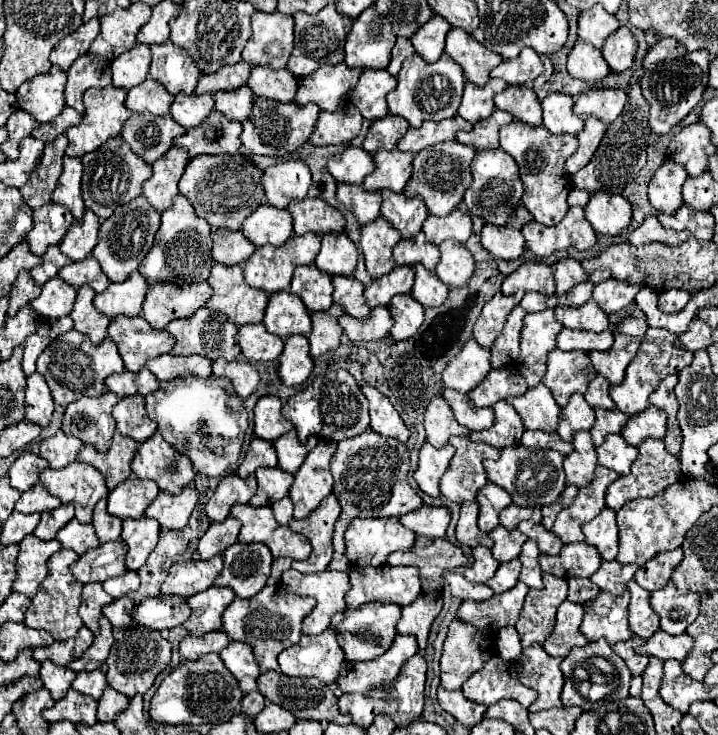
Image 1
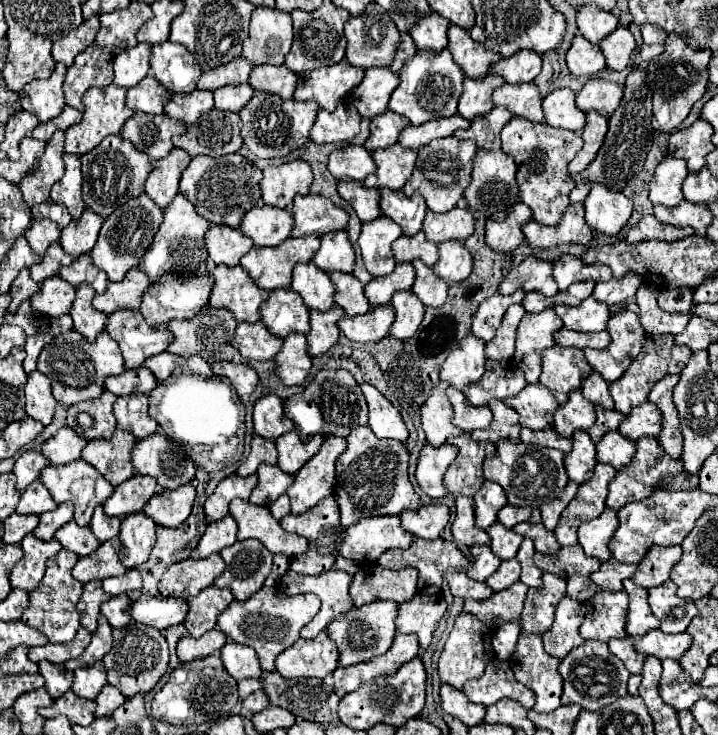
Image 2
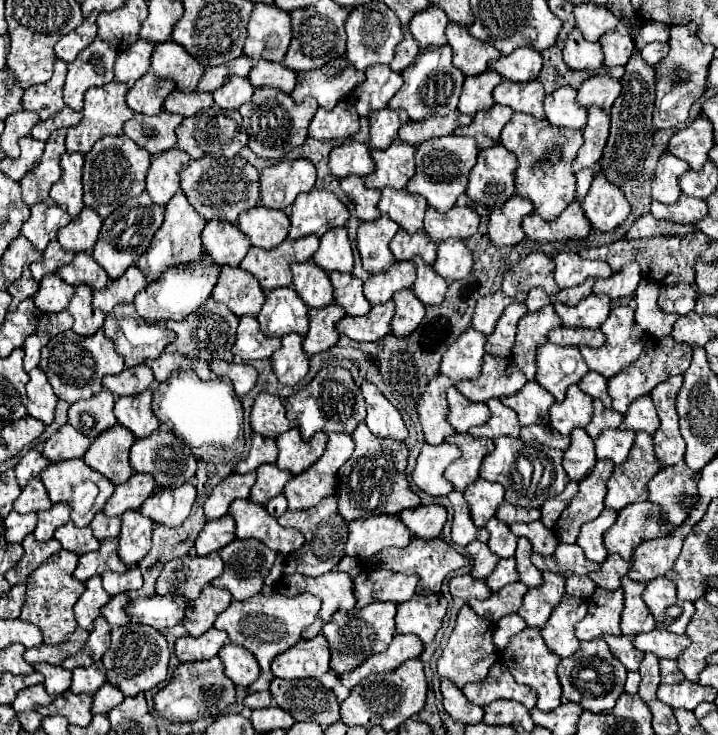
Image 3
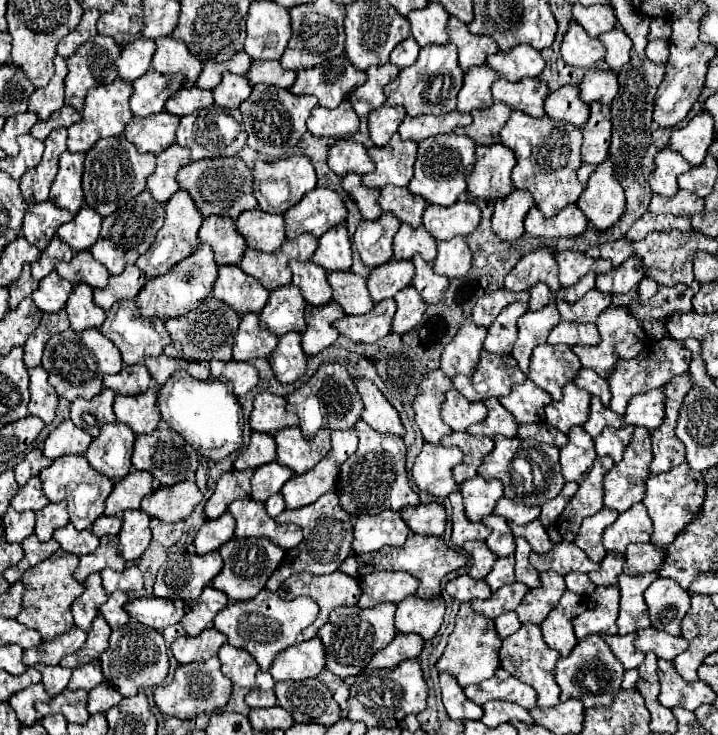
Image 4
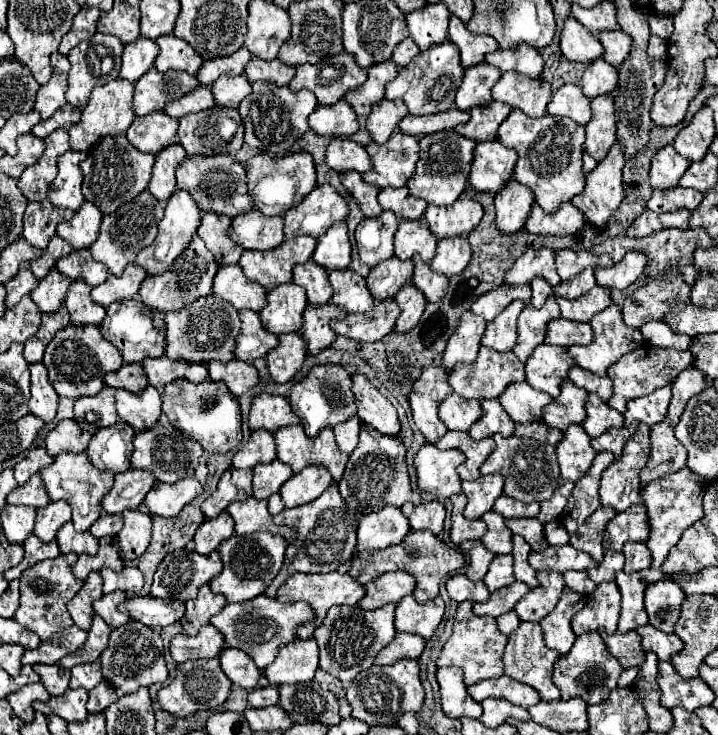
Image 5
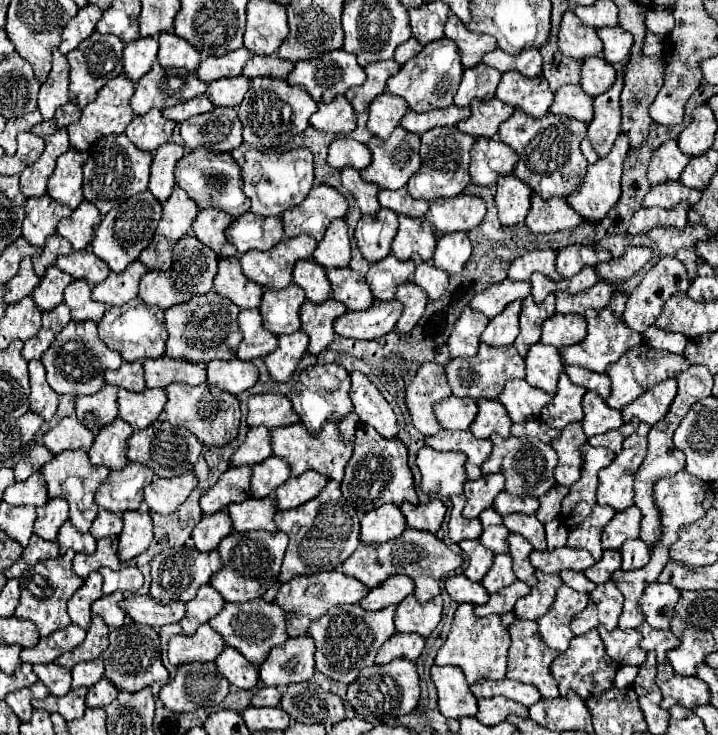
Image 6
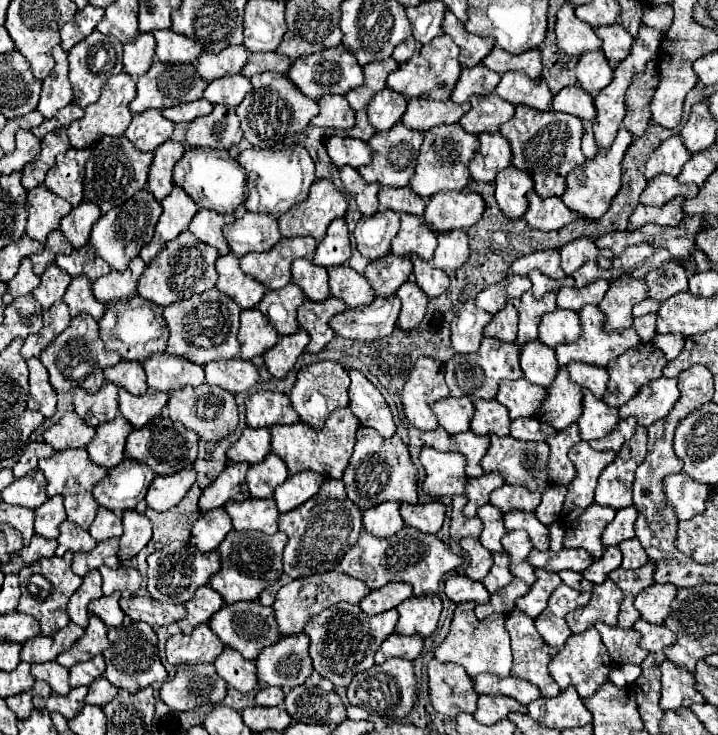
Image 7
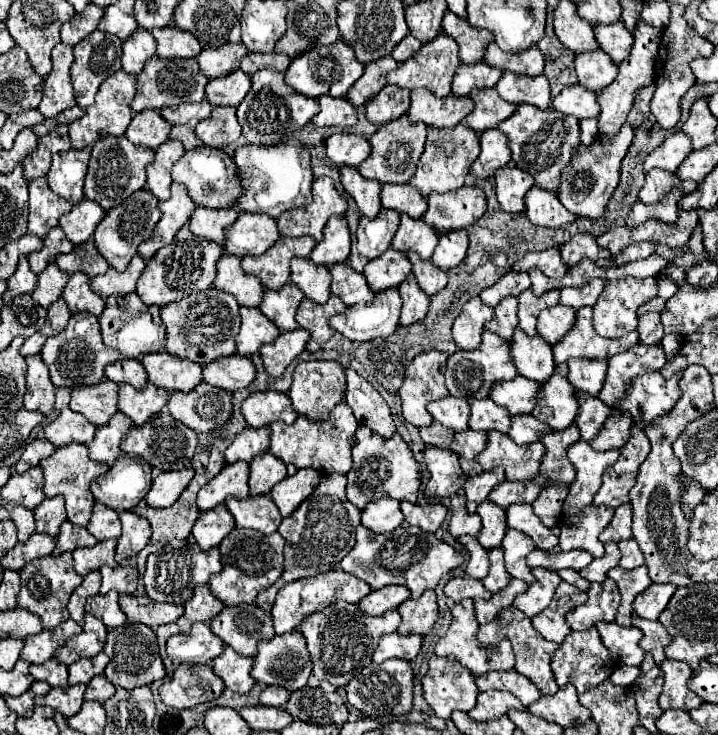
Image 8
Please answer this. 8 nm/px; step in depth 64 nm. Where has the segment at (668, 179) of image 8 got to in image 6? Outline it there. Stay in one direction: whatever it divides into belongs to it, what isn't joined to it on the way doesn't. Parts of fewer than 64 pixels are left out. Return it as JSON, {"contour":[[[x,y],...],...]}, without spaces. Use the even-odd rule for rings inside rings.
{"contour":[[[676,182],[676,184],[658,184],[658,186],[650,188],[642,206],[644,208],[666,208],[666,210],[674,208],[680,202],[688,202],[690,206],[694,206],[700,200],[700,196],[702,196],[700,190],[684,188],[680,182]]]}

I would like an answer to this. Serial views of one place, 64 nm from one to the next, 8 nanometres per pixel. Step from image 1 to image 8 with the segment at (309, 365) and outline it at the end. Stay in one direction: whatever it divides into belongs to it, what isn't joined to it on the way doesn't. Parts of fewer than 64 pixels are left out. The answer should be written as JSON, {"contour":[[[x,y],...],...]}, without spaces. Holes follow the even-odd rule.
{"contour":[[[298,328],[294,332],[280,334],[274,344],[262,346],[260,356],[264,360],[264,368],[268,370],[268,374],[280,378],[286,366],[306,348],[306,342],[308,342],[308,330]]]}

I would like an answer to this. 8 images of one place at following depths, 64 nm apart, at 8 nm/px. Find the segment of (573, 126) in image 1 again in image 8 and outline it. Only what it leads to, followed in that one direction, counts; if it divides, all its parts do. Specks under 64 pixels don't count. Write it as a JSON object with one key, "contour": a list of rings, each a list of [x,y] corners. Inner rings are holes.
{"contour":[[[580,84],[564,88],[554,100],[552,108],[562,114],[572,114],[578,120],[584,118],[596,118],[600,112],[600,106],[596,102],[596,94],[590,90],[584,90]]]}

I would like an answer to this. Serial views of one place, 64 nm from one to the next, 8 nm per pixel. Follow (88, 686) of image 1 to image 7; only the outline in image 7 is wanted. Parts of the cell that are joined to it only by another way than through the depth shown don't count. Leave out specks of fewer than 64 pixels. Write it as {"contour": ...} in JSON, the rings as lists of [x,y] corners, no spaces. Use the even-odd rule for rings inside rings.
{"contour":[[[96,656],[92,660],[80,662],[70,668],[70,686],[90,686],[96,678],[104,674],[104,656]]]}

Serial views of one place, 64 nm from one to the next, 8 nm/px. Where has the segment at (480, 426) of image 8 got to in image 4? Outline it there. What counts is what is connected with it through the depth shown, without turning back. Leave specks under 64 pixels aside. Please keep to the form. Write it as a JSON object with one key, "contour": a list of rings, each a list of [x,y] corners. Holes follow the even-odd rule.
{"contour":[[[488,398],[484,400],[486,408],[488,408],[488,416],[486,420],[478,422],[476,426],[470,426],[468,432],[474,436],[506,436],[506,438],[514,438],[518,434],[518,422],[516,418],[512,418],[512,414],[508,414],[508,410],[504,410],[504,406],[496,400],[496,398]]]}

